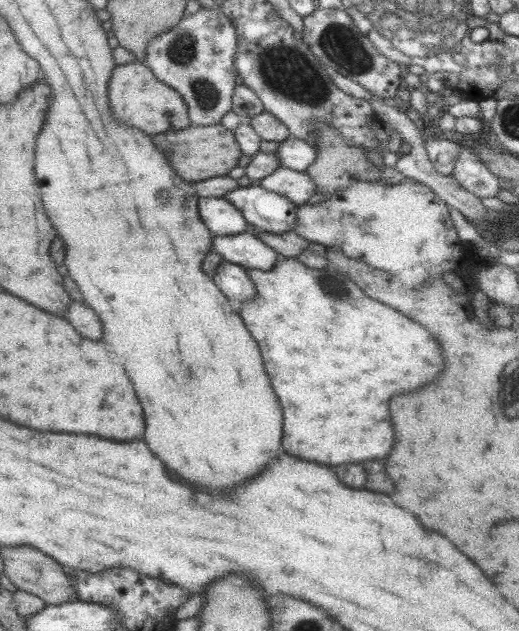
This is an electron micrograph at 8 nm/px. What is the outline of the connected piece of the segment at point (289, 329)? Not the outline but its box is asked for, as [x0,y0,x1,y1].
[235,255,441,468]

